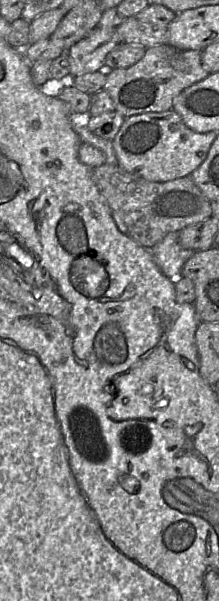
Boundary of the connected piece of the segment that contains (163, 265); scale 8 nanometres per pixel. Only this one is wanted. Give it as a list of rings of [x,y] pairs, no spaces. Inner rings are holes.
[[[170,232],[150,249],[162,273],[171,280],[179,278],[184,263],[195,253],[181,247],[179,232]]]

